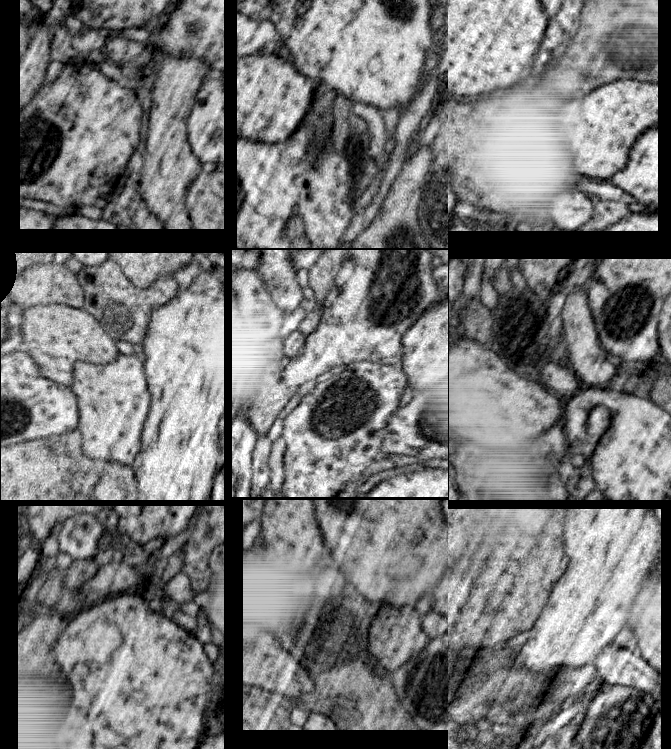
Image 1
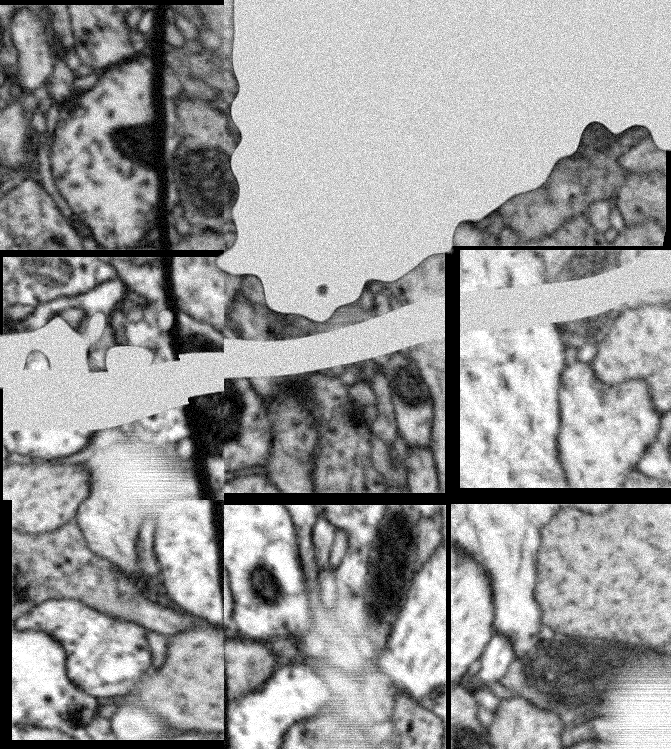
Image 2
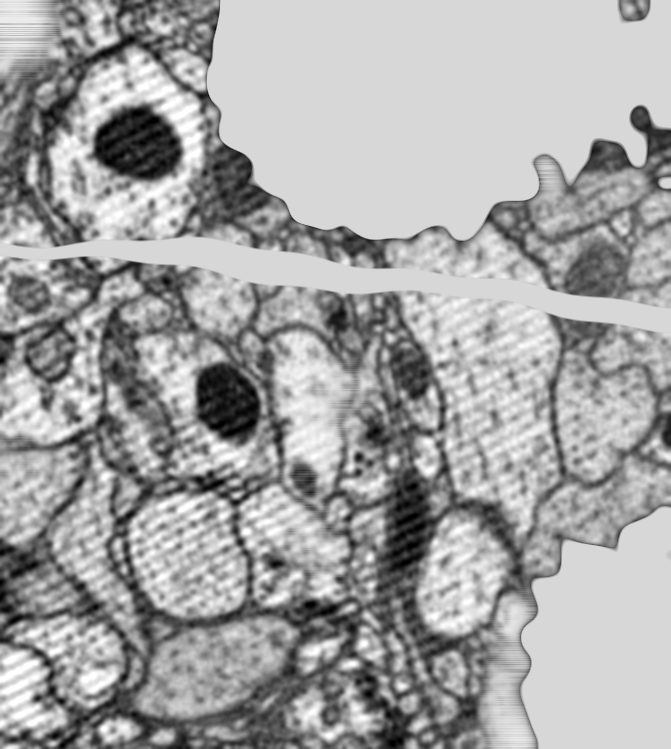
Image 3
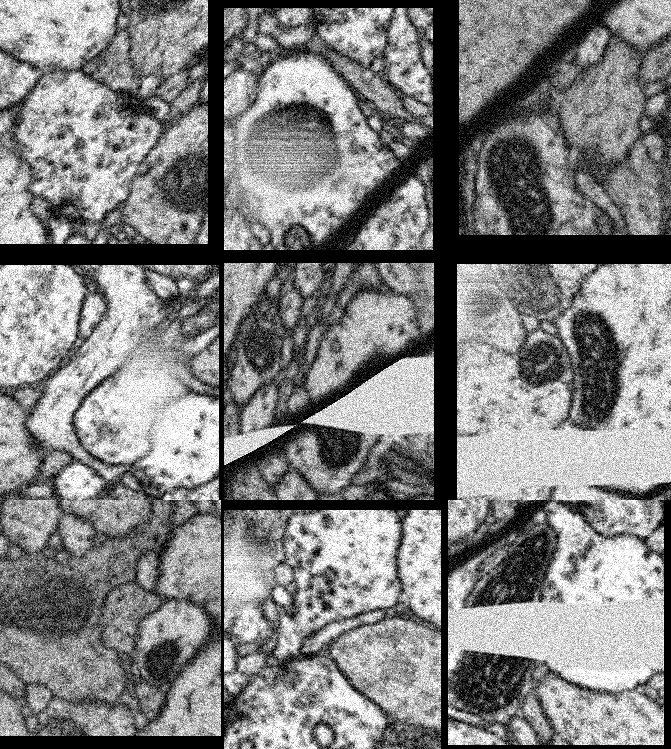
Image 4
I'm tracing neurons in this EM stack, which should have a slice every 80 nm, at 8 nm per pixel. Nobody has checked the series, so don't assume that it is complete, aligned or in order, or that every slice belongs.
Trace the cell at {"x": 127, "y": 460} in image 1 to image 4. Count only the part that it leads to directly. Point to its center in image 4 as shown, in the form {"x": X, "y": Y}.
{"x": 513, "y": 401}

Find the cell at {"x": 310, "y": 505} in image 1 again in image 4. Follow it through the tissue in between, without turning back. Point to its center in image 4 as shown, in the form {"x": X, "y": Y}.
{"x": 33, "y": 511}

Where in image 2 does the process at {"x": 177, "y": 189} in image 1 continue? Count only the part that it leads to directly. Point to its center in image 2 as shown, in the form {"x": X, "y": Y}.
{"x": 110, "y": 516}

